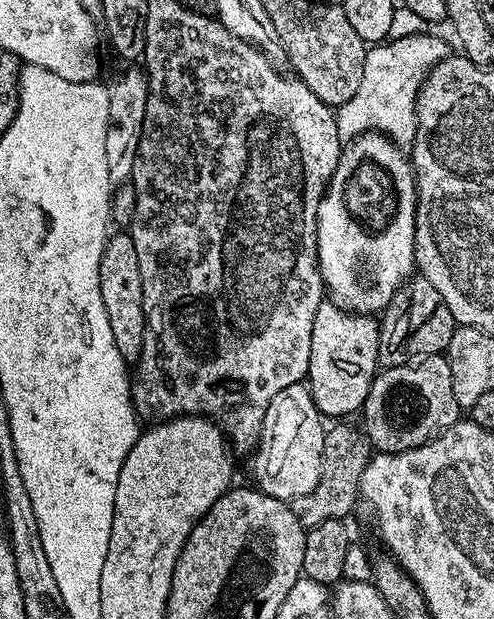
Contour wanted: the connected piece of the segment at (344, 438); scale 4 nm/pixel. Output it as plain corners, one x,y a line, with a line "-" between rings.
338,423
333,427
327,428
326,438
324,439
324,455
322,456
322,470
320,471
320,483
316,483
316,487
312,491
308,491
308,495
300,495
292,502
294,514
298,516
298,522
304,527
311,525
319,525
324,523
326,519
346,519
349,513
353,511
354,504
360,501
360,482
362,480
362,472
364,467
370,461
372,456
372,448
370,441
365,432
361,428
353,429
352,426
346,425
350,423

